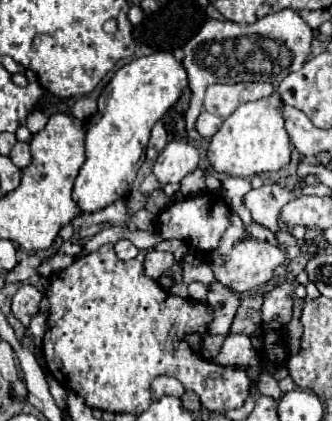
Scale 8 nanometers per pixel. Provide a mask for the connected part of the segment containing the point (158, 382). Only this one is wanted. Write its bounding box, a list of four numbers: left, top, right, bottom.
[152,377,184,401]

